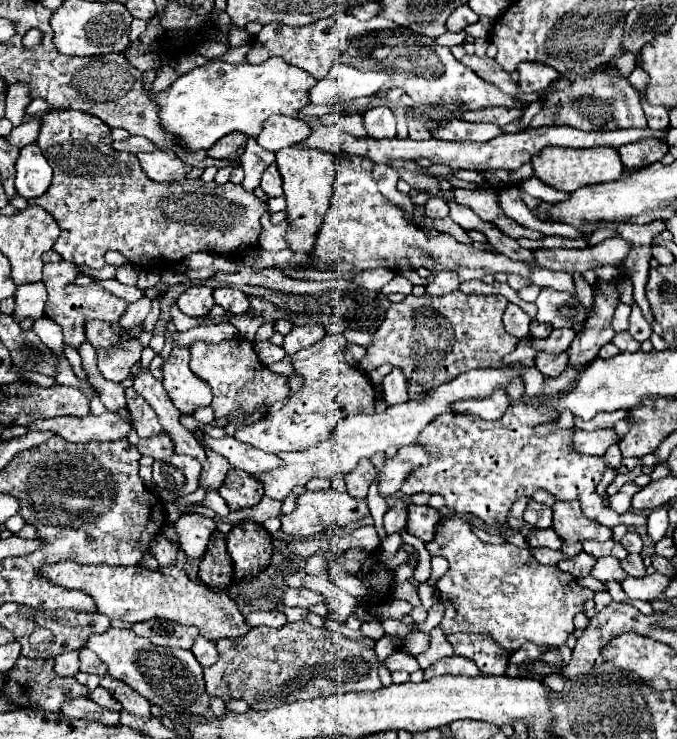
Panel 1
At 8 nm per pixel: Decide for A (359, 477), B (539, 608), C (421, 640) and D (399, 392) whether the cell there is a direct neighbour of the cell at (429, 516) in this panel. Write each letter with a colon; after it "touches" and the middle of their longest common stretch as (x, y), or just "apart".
A: apart
B: touches (435, 531)
C: apart
D: apart

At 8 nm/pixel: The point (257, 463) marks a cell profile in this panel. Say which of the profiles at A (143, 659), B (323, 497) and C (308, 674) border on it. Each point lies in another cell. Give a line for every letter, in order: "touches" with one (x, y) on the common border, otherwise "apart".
A: apart
B: apart
C: apart

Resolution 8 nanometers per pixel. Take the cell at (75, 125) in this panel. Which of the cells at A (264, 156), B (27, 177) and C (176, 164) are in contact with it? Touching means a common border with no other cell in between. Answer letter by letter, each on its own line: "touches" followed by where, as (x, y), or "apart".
A: touches (245, 190)
B: touches (51, 169)
C: touches (152, 179)

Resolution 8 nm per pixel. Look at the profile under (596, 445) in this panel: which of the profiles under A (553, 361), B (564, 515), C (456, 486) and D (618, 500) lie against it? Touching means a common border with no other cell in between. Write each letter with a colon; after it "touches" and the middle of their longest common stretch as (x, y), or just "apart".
A: apart
B: apart
C: touches (580, 451)
D: apart

